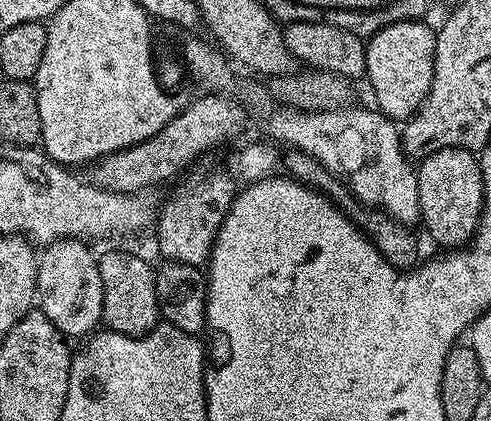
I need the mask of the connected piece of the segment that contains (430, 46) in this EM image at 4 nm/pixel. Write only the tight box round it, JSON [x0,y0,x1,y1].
[365,21,435,121]

